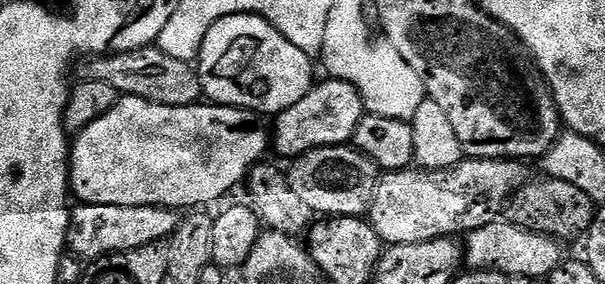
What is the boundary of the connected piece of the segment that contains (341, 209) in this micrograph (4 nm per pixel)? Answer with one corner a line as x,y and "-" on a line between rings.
351,144
327,145
295,158
286,169
286,176
294,195
306,202
314,215
324,219
334,217
364,217
372,208
374,191
382,176
380,166
375,165

